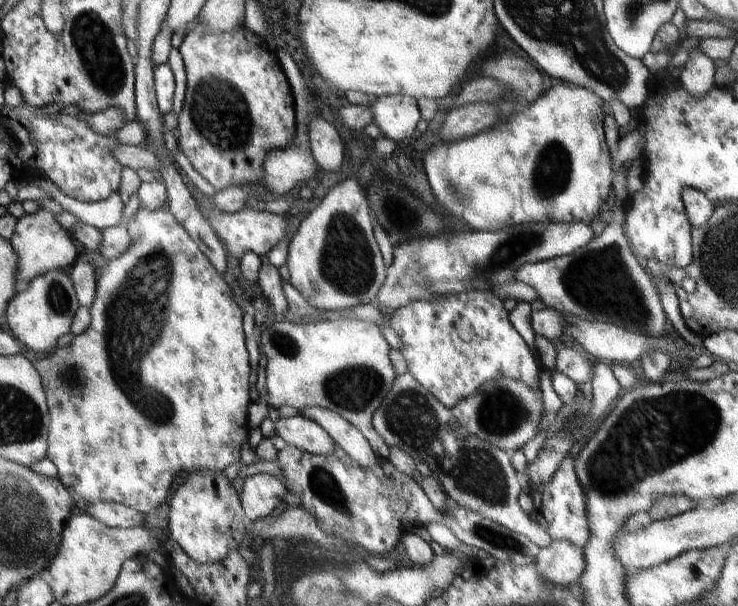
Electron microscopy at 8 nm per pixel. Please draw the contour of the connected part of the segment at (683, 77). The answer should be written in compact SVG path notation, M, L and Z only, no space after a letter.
M698 44L693 46L696 46L696 50L693 50L693 55L683 66L677 80L689 95L700 98L708 94L708 91L716 86L714 83L716 67L714 67L713 60L700 50Z

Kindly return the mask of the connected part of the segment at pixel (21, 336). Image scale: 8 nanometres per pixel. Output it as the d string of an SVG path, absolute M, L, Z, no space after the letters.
M58 269L33 278L11 298L6 307L6 324L24 349L48 352L56 347L56 340L71 332L71 324L79 307L71 278Z

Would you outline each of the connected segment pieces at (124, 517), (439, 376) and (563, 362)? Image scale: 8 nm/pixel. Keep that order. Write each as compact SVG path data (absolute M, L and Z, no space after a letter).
M89 503L89 508L86 513L112 528L129 529L145 525L144 514L129 506L118 503Z
M468 291L432 300L414 300L393 311L390 327L402 341L399 351L409 373L434 398L452 409L458 400L474 394L483 382L502 377L521 380L533 389L540 389L539 356L529 351L494 292Z
M564 339L557 342L555 370L571 378L575 383L590 382L593 359L583 350L568 344Z

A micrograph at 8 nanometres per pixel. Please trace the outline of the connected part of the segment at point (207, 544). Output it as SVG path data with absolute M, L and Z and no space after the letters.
M201 471L186 477L186 483L178 486L170 500L170 513L168 521L164 524L168 536L176 541L180 548L199 565L209 565L220 562L228 556L231 550L237 550L243 541L249 521L241 505L241 500L236 495L232 481L228 480L223 471Z

